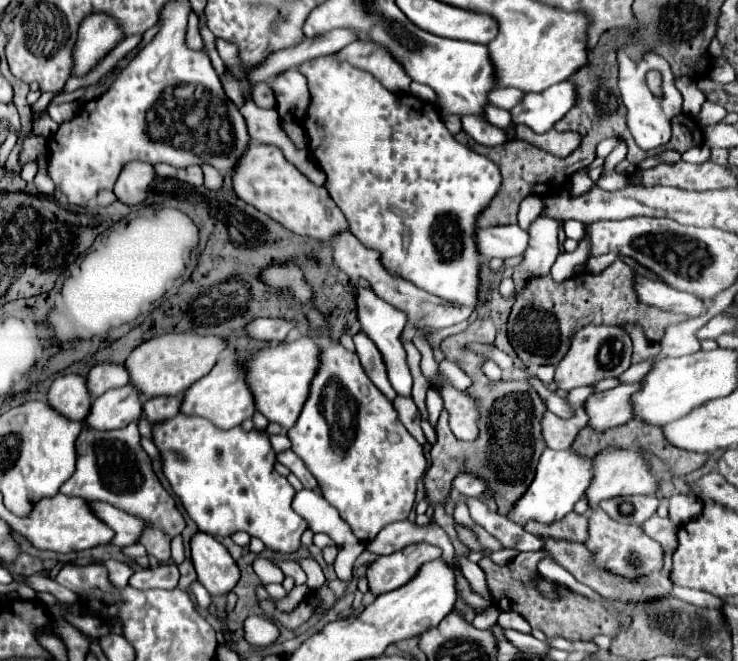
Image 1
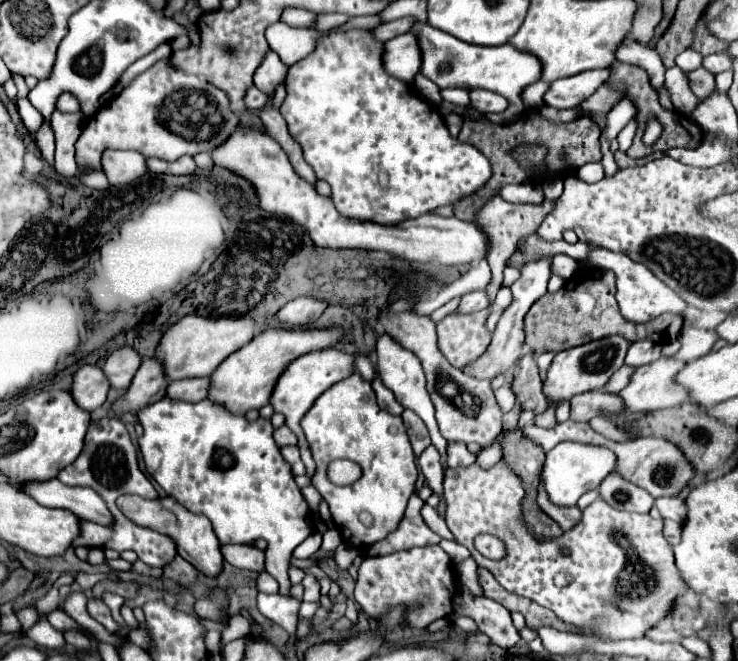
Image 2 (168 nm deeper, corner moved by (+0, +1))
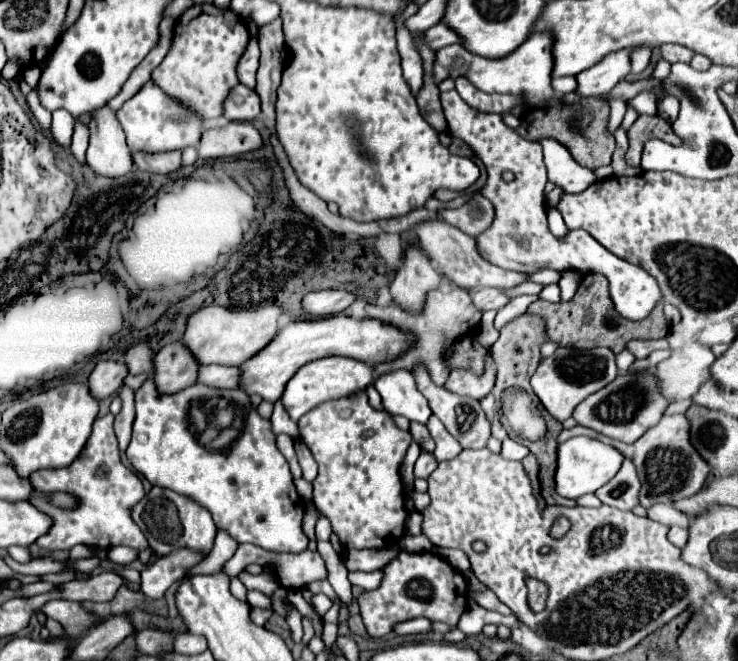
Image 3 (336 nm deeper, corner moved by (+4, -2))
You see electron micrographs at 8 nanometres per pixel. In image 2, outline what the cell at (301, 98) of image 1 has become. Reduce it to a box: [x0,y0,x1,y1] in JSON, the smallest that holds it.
[254,51,288,95]

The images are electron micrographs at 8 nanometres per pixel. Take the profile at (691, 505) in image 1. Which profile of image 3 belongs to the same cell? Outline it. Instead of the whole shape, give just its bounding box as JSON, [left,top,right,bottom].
[646,504,690,528]

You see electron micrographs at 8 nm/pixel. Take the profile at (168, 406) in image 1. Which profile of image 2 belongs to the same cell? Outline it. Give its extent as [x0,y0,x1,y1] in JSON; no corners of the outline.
[166,377,208,403]

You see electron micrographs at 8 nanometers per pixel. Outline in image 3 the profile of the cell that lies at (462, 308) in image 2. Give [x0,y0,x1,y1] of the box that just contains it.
[472,288,510,312]

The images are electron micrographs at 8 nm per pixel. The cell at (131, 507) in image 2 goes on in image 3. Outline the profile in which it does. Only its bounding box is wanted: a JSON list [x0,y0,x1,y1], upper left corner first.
[132,486,216,556]

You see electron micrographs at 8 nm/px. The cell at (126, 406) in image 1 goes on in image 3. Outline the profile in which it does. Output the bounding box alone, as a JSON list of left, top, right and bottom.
[154,342,200,394]

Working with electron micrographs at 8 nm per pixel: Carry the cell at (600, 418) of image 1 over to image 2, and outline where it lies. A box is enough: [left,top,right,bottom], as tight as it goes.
[618,357,686,413]

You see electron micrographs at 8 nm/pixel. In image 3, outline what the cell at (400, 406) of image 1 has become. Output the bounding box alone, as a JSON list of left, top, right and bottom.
[410,422,434,452]

